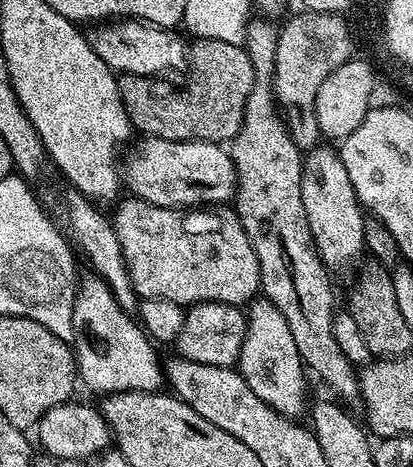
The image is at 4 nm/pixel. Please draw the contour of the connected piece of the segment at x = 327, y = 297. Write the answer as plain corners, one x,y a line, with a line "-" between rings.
249,21
243,44
250,56
250,64
256,69
256,83
246,104
242,128
230,143
232,163
236,166
234,209
260,261
263,297
270,299
274,308
282,312
305,367
311,373
313,370
341,403
349,404
360,398
358,370
346,360
342,348
338,348
334,340
333,279
320,263
306,224
306,208
302,208
302,151
289,137
272,97
277,31
271,30
267,21
258,21

